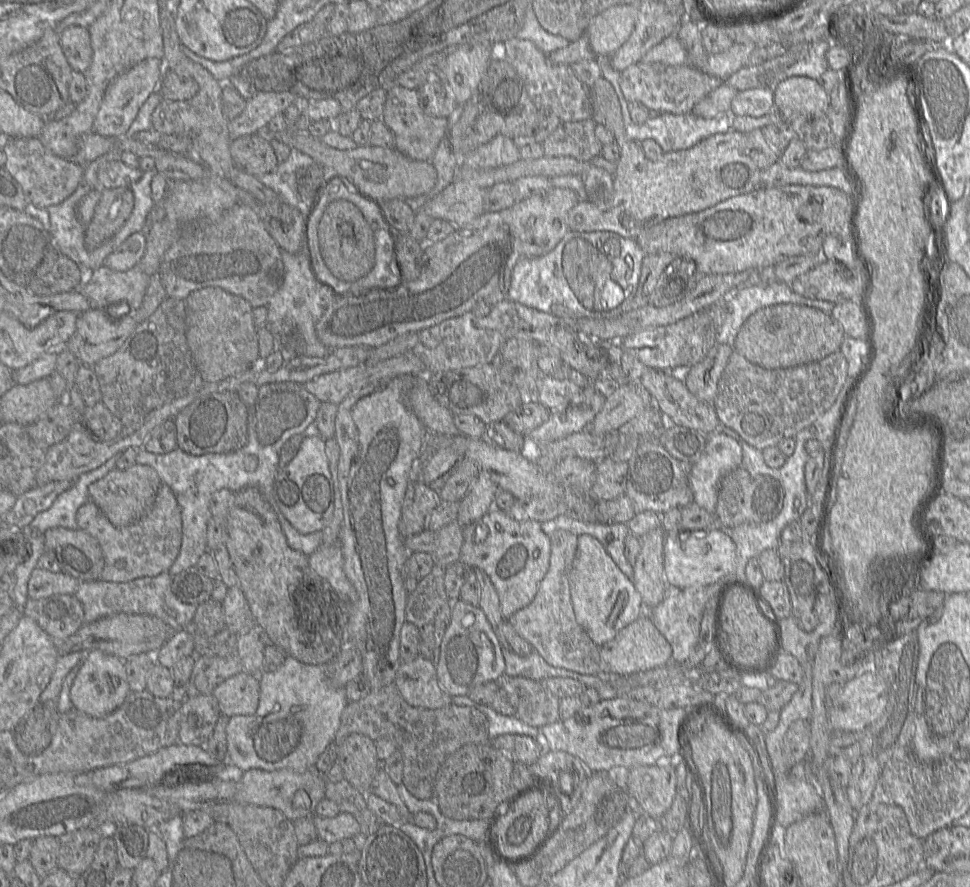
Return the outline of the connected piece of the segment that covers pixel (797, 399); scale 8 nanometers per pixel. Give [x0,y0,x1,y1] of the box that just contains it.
[714,350,848,451]

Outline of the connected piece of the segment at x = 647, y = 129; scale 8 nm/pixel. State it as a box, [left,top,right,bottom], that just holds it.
[601,58,732,153]

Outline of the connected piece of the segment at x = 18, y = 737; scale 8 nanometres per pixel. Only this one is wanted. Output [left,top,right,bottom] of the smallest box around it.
[12,700,60,755]

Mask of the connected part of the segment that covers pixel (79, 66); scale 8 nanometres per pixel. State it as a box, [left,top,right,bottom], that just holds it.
[60,26,93,73]

